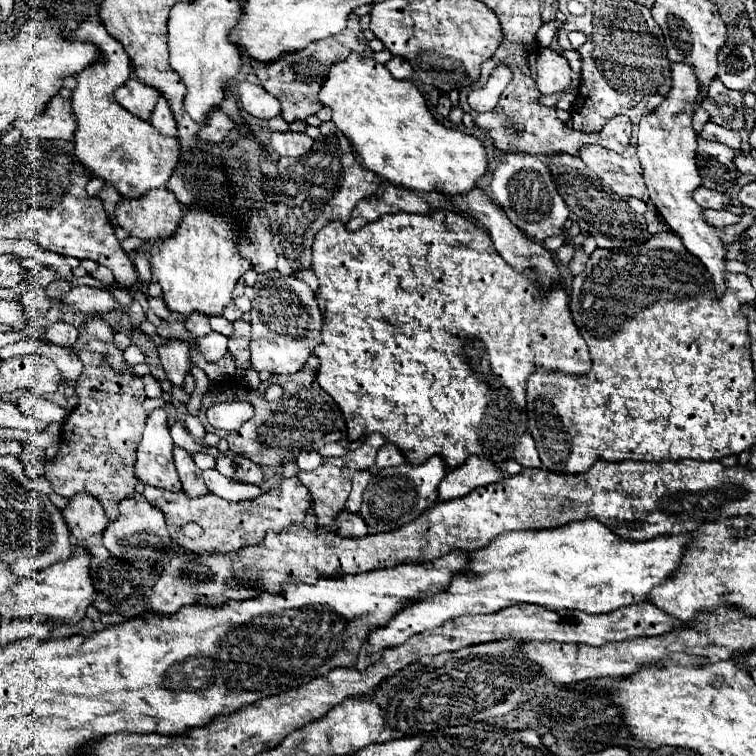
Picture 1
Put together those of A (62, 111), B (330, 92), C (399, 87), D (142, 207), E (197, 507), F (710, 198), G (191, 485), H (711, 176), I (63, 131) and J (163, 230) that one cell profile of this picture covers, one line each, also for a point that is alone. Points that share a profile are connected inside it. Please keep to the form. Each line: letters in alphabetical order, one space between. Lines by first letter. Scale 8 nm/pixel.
A I
B C
D J
E
F
G
H

